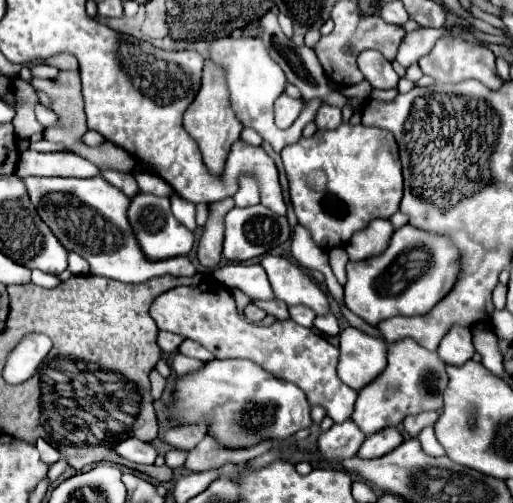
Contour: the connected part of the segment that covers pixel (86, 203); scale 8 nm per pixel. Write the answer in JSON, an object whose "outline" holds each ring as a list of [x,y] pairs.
{"outline":[[[102,176],[96,178],[22,178],[32,204],[36,206],[40,218],[50,226],[56,238],[70,250],[88,260],[90,272],[96,276],[112,278],[124,284],[140,284],[154,276],[194,276],[196,268],[186,256],[168,258],[160,262],[150,262],[142,254],[134,232],[128,224],[126,210],[130,198],[118,188],[108,184]]]}

